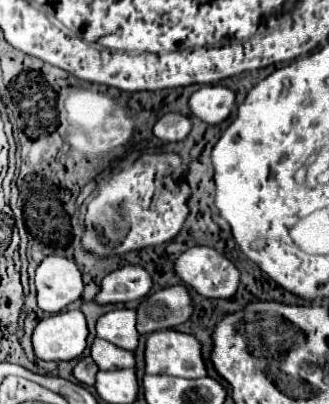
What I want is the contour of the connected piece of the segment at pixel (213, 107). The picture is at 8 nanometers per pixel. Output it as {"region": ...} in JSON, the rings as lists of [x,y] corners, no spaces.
{"region":[[[203,85],[189,97],[189,111],[207,125],[225,121],[235,105],[235,93],[219,85]]]}

